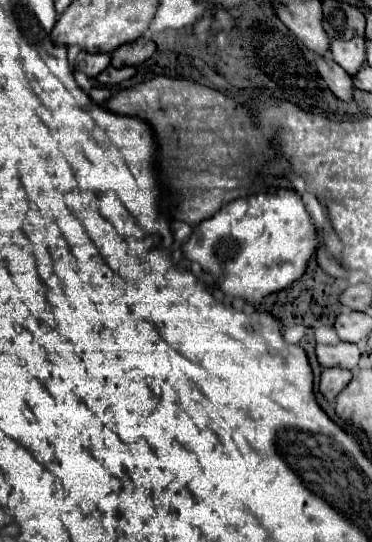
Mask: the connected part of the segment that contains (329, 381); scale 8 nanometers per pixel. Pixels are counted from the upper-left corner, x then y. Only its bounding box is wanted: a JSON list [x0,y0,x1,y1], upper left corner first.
[320,369,352,401]

